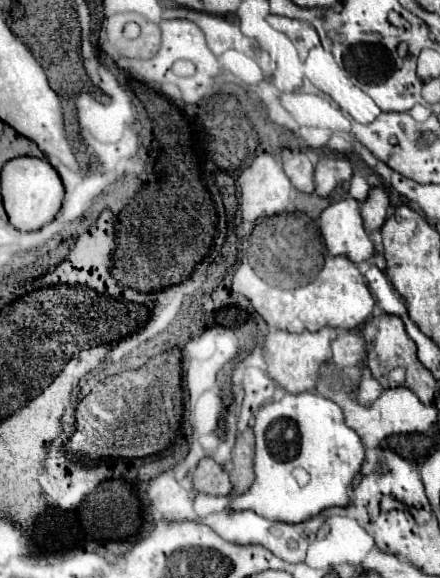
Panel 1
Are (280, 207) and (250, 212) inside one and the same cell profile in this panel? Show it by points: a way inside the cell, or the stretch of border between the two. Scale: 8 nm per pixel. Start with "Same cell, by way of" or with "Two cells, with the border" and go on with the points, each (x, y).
Same cell, by way of (271, 203)

